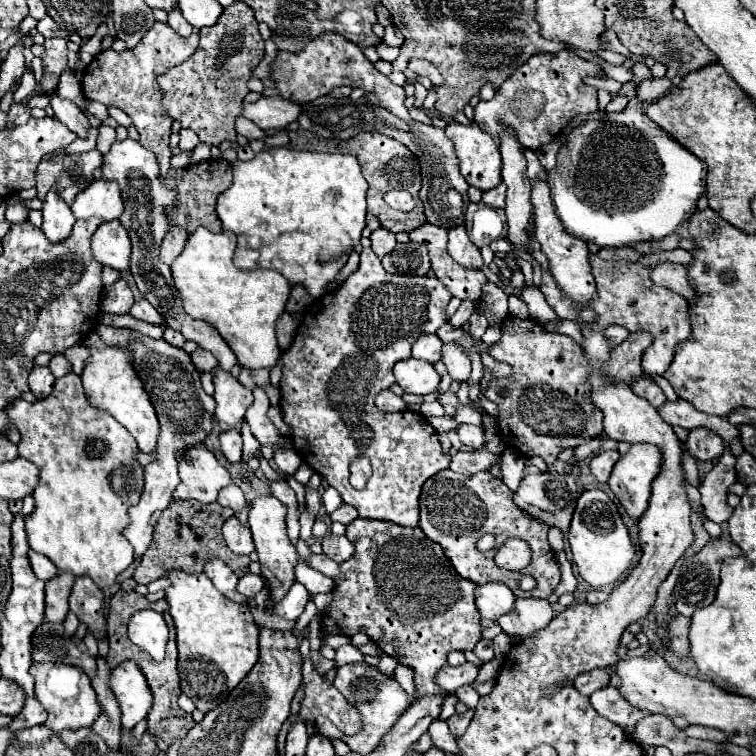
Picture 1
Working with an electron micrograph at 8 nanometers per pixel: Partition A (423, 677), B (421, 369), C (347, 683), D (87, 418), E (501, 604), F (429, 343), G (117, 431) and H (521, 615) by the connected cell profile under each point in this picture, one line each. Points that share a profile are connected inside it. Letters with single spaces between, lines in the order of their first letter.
A
B
C
D G
E
F
H

